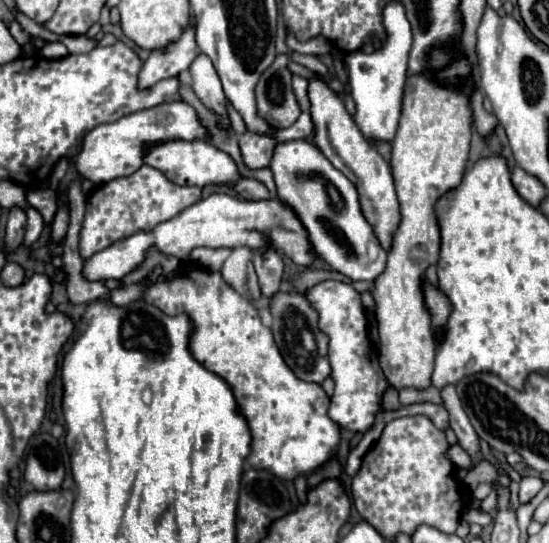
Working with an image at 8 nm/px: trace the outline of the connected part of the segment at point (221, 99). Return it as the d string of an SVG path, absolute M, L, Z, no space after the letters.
M200 53L190 65L190 75L194 79L192 87L194 87L196 95L200 97L200 101L206 107L220 113L222 115L222 125L230 127L230 121L228 121L228 115L226 115L226 97L224 97L218 73L216 73L210 57Z

